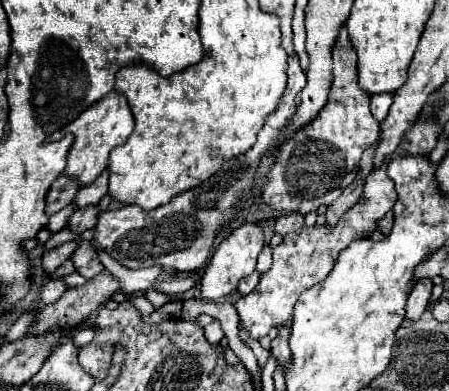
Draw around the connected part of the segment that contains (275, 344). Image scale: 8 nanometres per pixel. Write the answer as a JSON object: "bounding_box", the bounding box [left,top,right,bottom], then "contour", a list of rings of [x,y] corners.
{"bounding_box":[271,326,291,366],"contour":[[[283,326],[283,328],[279,328],[279,334],[277,334],[277,338],[271,342],[271,352],[275,354],[275,358],[277,358],[277,362],[281,364],[281,366],[285,366],[289,360],[287,360],[287,356],[289,356],[289,334],[291,334],[291,330],[287,328],[287,326]]]}

